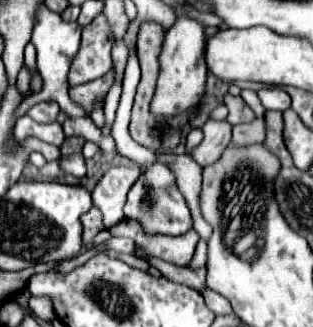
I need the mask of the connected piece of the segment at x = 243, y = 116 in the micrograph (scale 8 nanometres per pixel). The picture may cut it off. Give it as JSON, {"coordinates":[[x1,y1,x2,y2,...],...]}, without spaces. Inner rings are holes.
{"coordinates":[[227,95,227,97,225,97,225,105,229,107,227,121,229,121,231,125,237,125,237,123,251,123,251,121,255,119,251,107,247,107,247,103,245,103,241,97]]}

